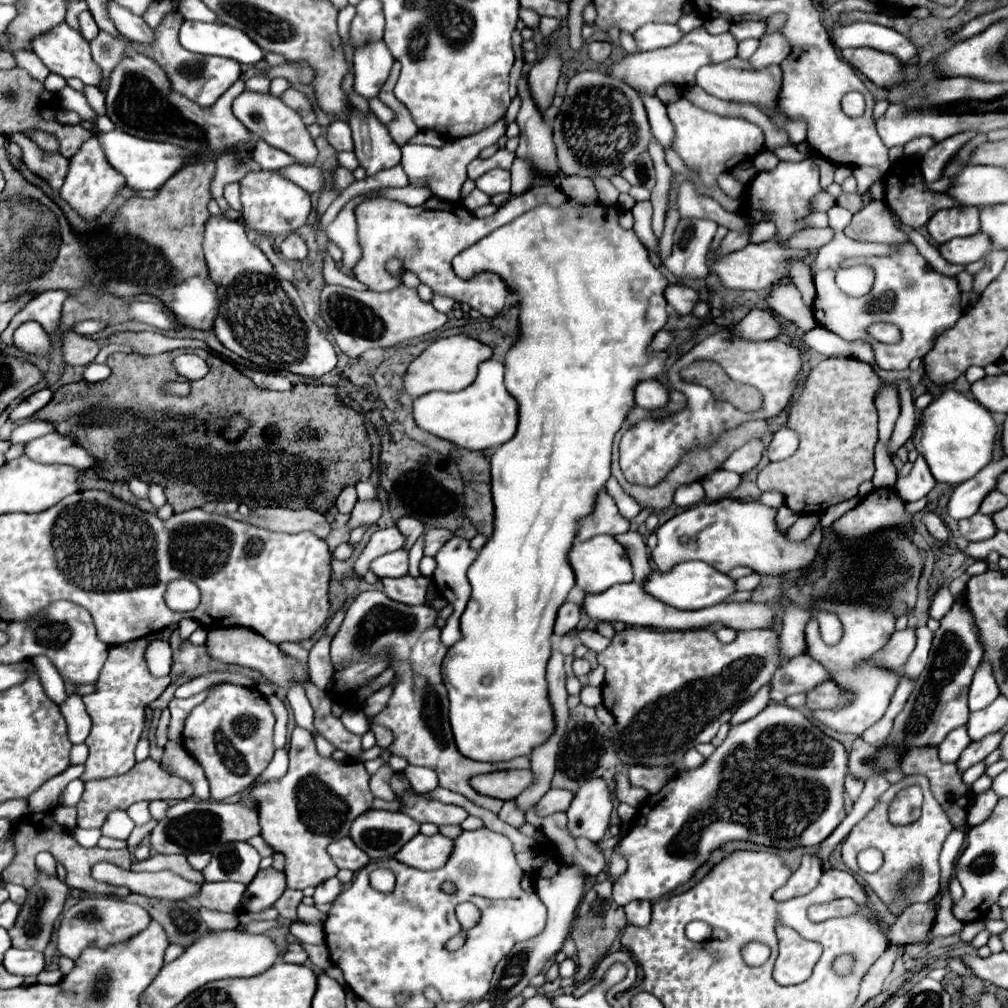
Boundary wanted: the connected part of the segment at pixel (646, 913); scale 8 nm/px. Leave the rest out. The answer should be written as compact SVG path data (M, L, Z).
M632 901L624 907L630 925L646 927L650 923L650 901Z

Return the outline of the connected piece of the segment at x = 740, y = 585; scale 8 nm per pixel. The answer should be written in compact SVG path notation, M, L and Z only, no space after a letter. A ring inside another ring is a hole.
M752 573L746 577L737 580L736 590L737 591L750 591L754 590L760 583L761 575L757 573Z

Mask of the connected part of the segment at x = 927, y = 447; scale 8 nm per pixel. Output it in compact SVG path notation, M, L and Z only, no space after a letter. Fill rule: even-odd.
M946 389L922 411L922 419L914 431L912 443L914 449L926 459L936 481L956 485L974 477L990 463L996 431L998 429L992 415L980 403L954 389Z

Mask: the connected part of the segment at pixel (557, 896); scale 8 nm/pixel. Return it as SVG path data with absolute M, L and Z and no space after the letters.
M548 861L538 871L536 895L542 899L542 903L548 909L546 927L542 929L540 935L536 935L528 941L516 943L512 947L512 951L496 965L496 971L494 971L494 977L492 977L492 989L488 993L488 1001L492 1003L492 1007L496 1007L500 1003L504 1005L512 997L520 995L524 991L524 987L528 987L530 979L542 971L542 967L548 963L548 959L552 959L562 949L562 945L564 945L564 941L570 933L570 923L574 919L574 911L576 911L576 907L580 903L580 897L582 897L584 879L586 879L586 875L580 871L580 867L554 863L554 861Z

